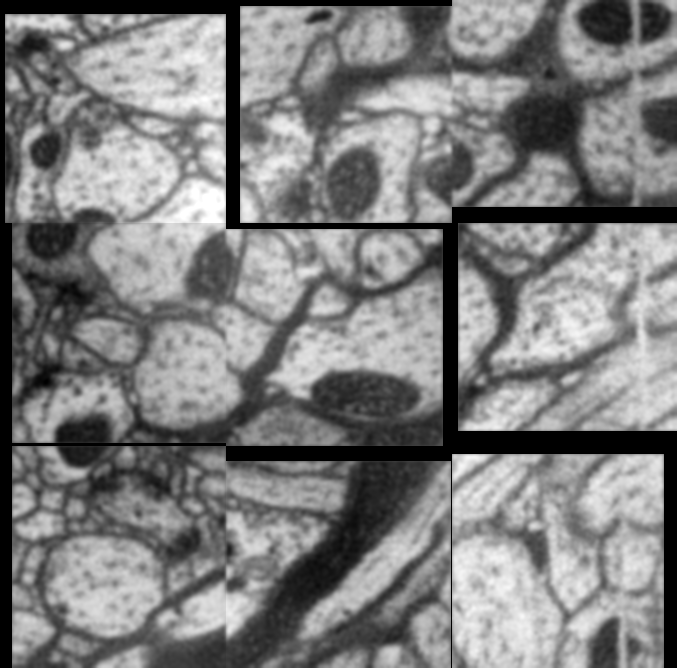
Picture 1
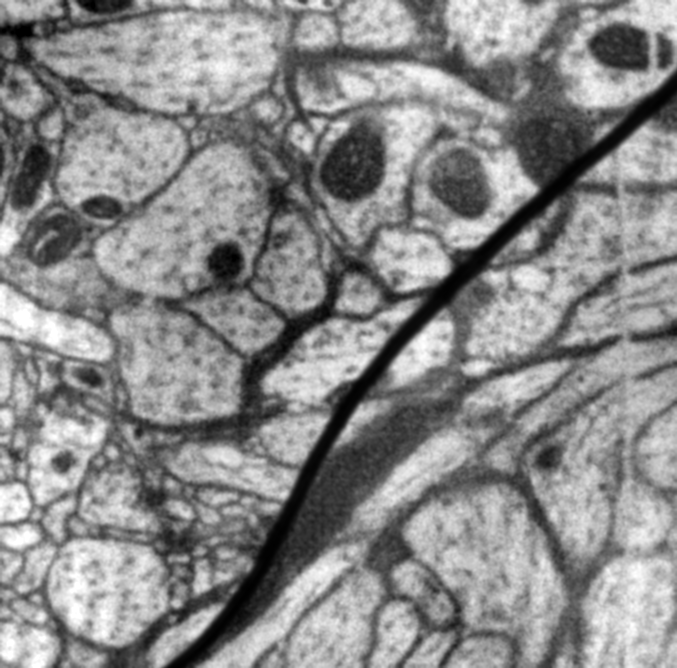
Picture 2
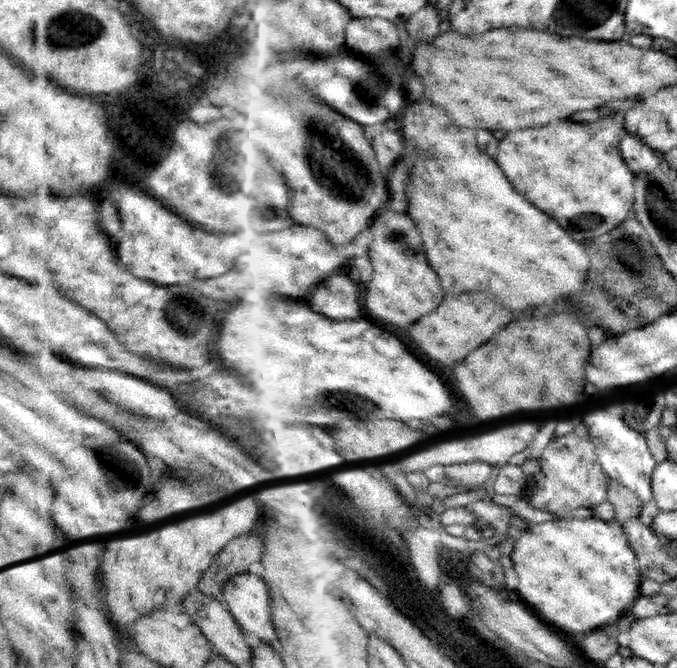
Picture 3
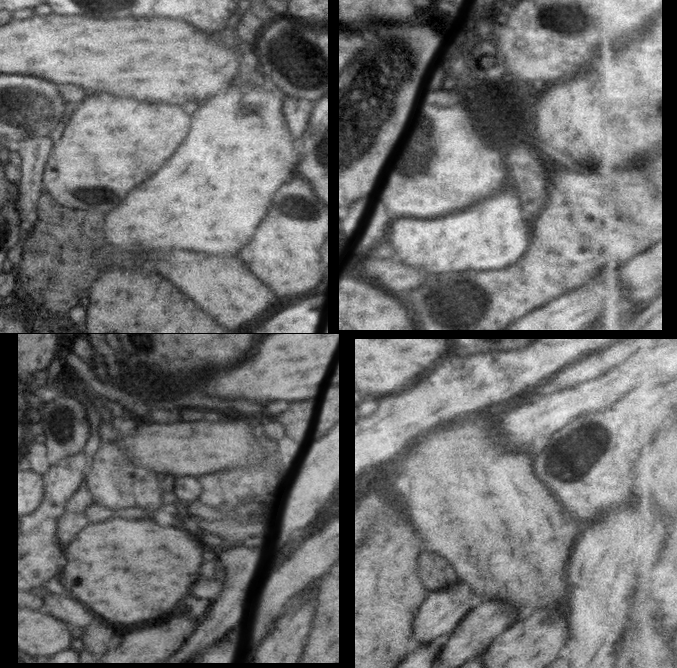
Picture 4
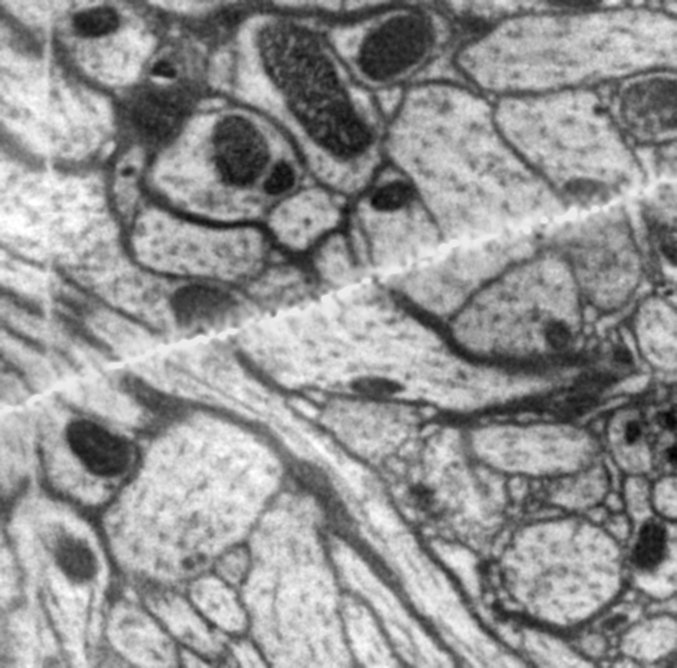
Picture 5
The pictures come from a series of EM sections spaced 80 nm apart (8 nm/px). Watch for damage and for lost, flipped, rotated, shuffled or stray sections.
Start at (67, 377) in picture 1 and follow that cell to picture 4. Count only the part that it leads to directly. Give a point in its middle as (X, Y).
(35, 556)

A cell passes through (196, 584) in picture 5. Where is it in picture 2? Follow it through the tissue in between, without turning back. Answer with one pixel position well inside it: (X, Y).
(398, 625)

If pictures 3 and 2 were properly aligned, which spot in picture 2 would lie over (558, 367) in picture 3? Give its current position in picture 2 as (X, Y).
(133, 344)

